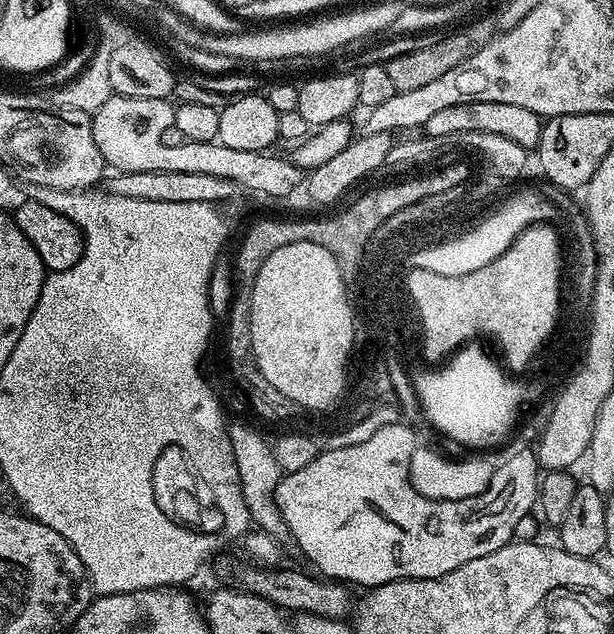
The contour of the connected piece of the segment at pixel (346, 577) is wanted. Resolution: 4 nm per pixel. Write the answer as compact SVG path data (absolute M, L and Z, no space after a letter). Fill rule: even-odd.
M399 420L388 424L372 432L368 440L360 440L356 444L347 446L334 446L329 448L330 450L323 449L316 456L316 460L308 464L308 468L300 468L300 472L283 474L281 480L278 481L274 499L280 508L280 516L284 520L289 537L291 539L294 537L295 544L306 553L307 560L319 570L315 570L319 575L343 584L362 586L361 588L383 586L389 582L398 582L402 578L439 578L452 572L452 568L460 568L460 564L468 564L468 560L488 556L488 552L496 552L496 548L511 542L516 532L517 522L524 520L524 516L535 509L538 500L540 467L533 453L522 454L522 458L514 458L514 462L506 462L506 466L498 470L498 478L494 478L494 486L490 486L490 490L482 494L482 498L474 498L474 502L426 502L426 498L418 498L418 489L414 487L414 482L406 482L406 462L410 462L410 446L416 441L416 435L414 435L413 428L405 426L404 422Z

